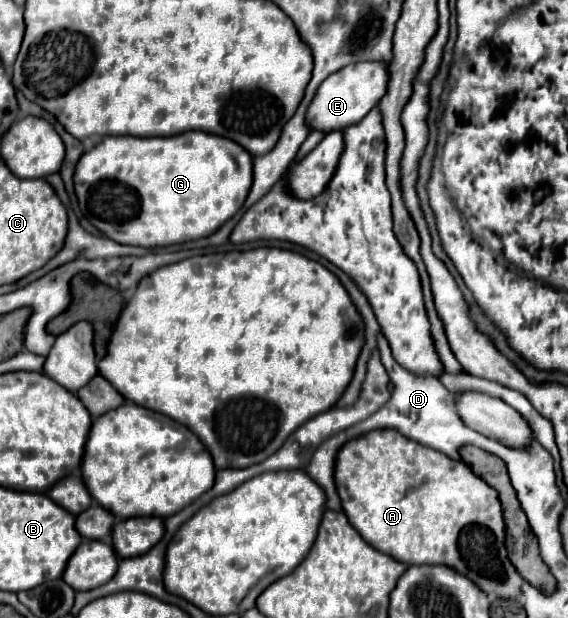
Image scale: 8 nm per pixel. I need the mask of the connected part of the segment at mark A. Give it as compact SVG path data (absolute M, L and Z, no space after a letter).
M374 430L372 434L366 434L366 436L360 436L348 444L342 446L342 450L338 452L338 458L336 458L336 472L334 472L334 478L336 478L336 488L338 488L338 494L342 498L342 508L348 516L348 520L352 522L352 526L356 526L356 530L360 532L360 536L376 550L380 550L382 554L388 554L392 558L396 558L398 562L404 562L406 566L422 566L422 564L428 564L428 566L434 566L434 564L440 564L440 566L448 566L448 568L454 568L458 574L464 574L466 578L470 578L482 592L486 592L488 596L494 596L494 598L506 598L506 600L512 600L512 598L518 598L522 594L522 584L524 584L524 578L520 578L520 574L516 572L516 568L512 568L512 562L508 558L508 548L506 548L506 524L504 524L504 516L502 516L502 506L500 506L500 500L498 500L498 494L496 490L492 490L484 480L480 480L476 474L472 474L470 466L464 464L464 462L458 462L458 460L452 460L448 456L444 456L442 452L438 450L430 450L426 446L420 446L418 442L414 440L408 440L404 438L402 434L398 434L396 430Z

